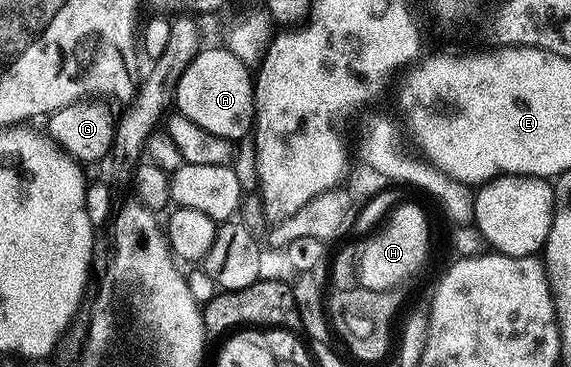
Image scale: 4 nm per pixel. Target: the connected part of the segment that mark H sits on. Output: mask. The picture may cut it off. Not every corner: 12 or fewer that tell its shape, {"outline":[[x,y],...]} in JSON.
{"outline":[[405,200],[364,241],[359,288],[403,286],[428,261],[432,229]]}

